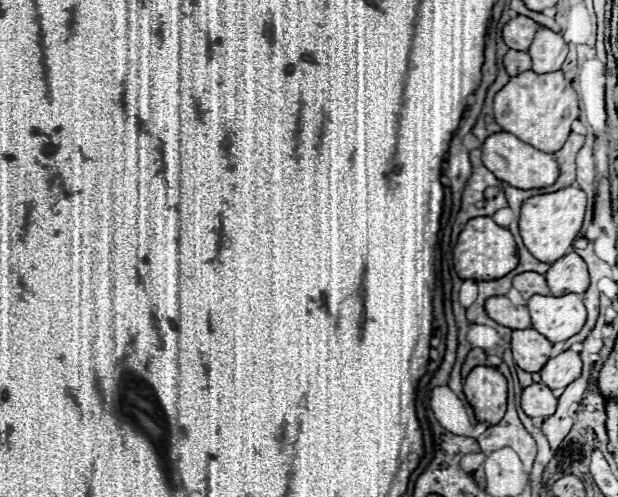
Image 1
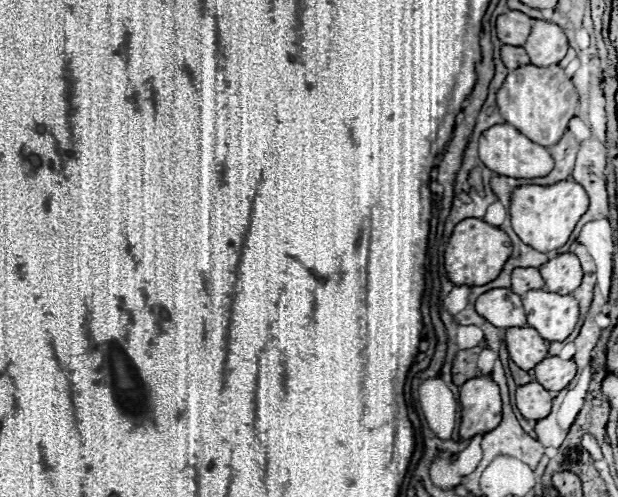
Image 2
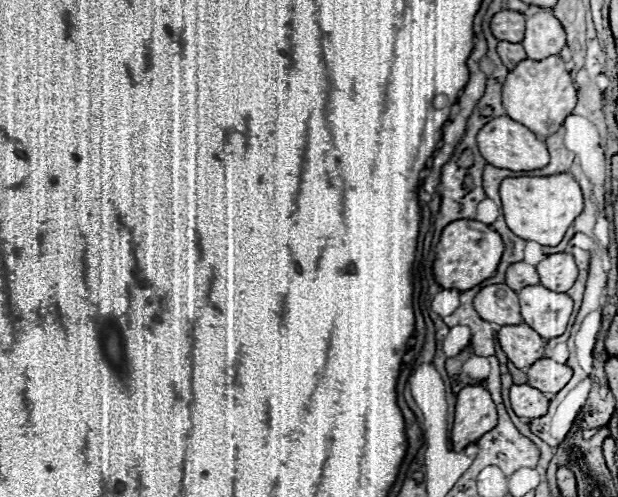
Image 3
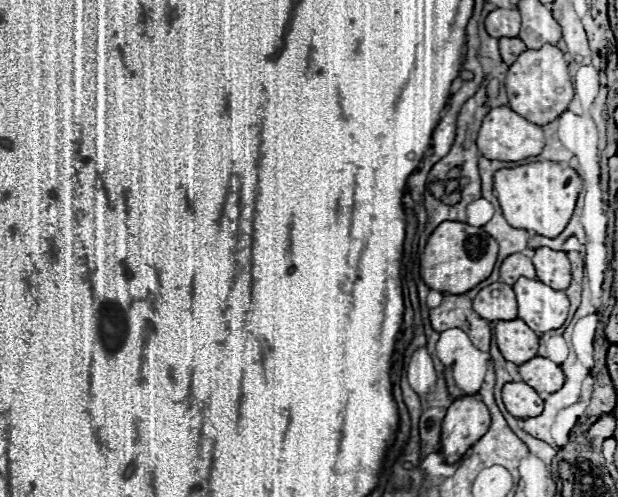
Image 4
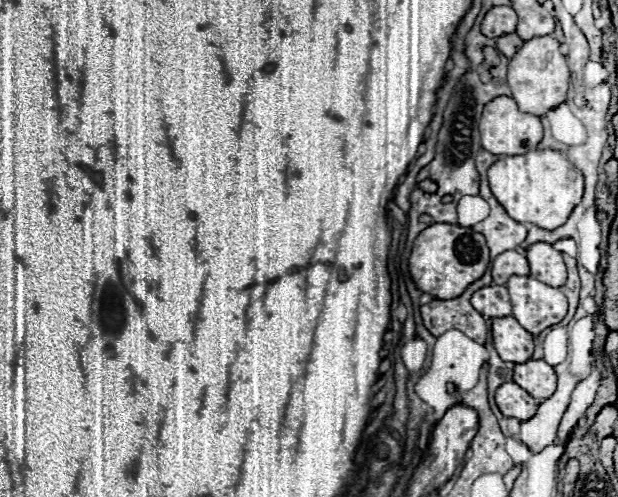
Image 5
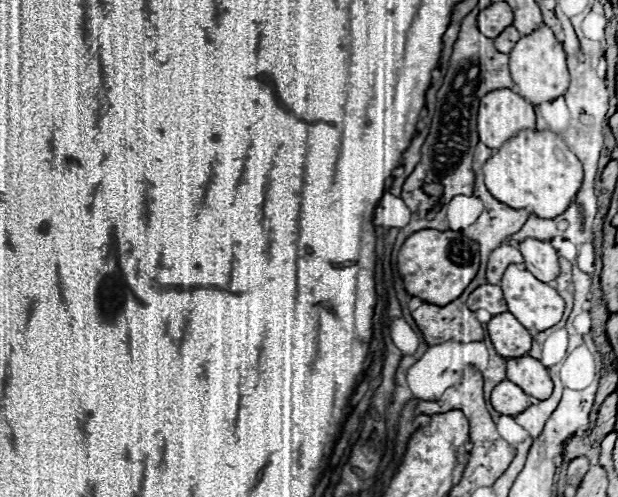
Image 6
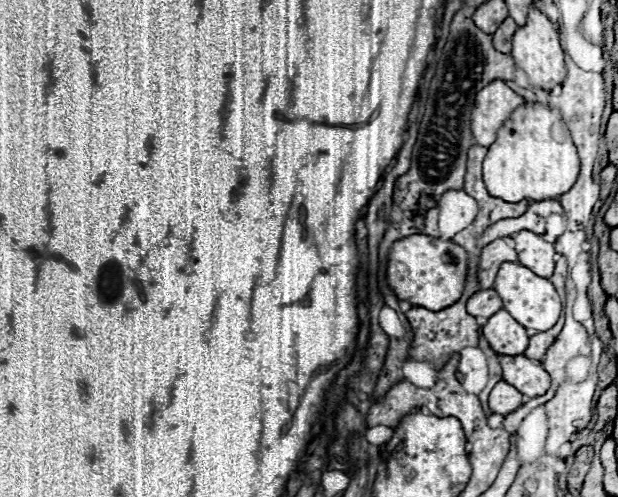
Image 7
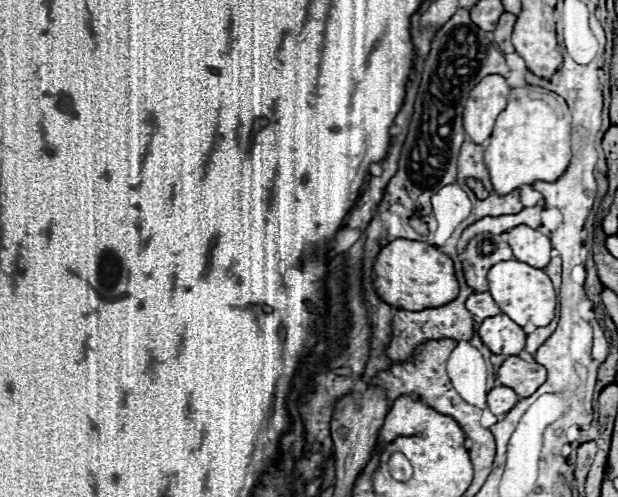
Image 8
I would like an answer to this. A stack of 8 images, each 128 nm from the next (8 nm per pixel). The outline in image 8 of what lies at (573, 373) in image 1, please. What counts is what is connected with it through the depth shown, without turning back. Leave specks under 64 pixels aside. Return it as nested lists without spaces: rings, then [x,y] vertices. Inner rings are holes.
[[[510,356],[498,370],[496,384],[512,388],[520,398],[532,396],[546,382],[546,368],[536,362],[526,362],[518,356]]]

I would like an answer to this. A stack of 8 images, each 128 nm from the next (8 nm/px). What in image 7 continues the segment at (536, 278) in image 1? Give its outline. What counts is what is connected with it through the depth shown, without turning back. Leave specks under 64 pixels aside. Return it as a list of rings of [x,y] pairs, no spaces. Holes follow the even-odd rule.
[[[512,238],[494,240],[494,242],[490,242],[488,246],[482,248],[480,270],[478,270],[478,280],[480,280],[482,288],[492,288],[494,286],[496,272],[500,270],[500,264],[504,264],[504,260],[518,260]]]

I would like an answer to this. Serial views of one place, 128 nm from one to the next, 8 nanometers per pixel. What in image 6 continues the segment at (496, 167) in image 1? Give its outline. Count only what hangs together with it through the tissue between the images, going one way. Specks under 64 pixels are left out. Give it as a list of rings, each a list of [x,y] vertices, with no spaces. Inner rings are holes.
[[[502,88],[486,94],[478,108],[480,142],[492,150],[502,148],[522,130],[536,128],[534,106],[522,100],[516,92]]]

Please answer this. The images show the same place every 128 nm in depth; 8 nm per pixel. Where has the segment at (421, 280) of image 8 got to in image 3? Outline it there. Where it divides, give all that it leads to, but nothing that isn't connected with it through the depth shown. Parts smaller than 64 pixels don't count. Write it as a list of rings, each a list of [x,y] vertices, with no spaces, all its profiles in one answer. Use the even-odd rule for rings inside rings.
[[[454,220],[450,222],[438,242],[434,260],[434,278],[442,288],[470,290],[480,282],[494,276],[504,252],[504,242],[496,230],[476,220]]]

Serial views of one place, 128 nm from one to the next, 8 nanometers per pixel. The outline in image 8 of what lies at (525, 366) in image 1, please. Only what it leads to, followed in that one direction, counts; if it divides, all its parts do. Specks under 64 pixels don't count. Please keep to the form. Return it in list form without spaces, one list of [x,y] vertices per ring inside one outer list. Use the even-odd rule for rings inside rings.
[[[496,314],[492,318],[486,318],[478,334],[482,342],[494,352],[494,354],[504,354],[504,356],[516,356],[526,344],[526,332],[512,322],[504,314]]]

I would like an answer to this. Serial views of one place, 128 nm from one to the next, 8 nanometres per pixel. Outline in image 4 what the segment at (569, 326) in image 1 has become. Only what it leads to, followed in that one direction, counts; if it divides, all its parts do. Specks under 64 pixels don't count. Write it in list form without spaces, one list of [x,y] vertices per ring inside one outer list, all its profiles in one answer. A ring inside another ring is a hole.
[[[520,278],[514,284],[518,300],[518,318],[524,320],[536,334],[556,330],[568,316],[568,296],[538,280]]]

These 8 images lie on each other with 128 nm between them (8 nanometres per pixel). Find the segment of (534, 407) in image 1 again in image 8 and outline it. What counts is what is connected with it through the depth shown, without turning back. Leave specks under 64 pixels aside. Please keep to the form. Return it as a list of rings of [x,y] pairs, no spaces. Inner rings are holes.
[[[494,386],[488,392],[488,408],[496,416],[502,416],[502,414],[510,412],[518,404],[518,400],[520,400],[520,396],[508,386]]]

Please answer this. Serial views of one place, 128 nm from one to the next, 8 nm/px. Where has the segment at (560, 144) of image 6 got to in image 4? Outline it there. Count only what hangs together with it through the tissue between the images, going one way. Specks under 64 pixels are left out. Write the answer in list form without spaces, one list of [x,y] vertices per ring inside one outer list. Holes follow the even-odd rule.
[[[532,162],[518,168],[504,168],[494,176],[494,190],[502,206],[504,218],[512,228],[556,238],[572,218],[582,180],[574,168],[554,162]]]

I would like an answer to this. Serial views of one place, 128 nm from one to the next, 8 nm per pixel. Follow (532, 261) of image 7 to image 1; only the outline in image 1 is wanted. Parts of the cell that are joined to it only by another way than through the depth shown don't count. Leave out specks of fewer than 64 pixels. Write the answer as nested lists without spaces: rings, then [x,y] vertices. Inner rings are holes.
[[[570,252],[550,266],[546,272],[546,282],[554,296],[564,296],[564,292],[584,294],[590,286],[588,266],[578,254]]]

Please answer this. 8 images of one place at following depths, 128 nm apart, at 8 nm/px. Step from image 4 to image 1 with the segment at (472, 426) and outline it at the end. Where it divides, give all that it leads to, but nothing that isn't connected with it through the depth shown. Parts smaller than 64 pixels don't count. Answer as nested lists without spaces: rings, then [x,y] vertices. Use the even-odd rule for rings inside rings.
[[[476,366],[464,380],[464,394],[470,400],[476,418],[486,424],[498,424],[506,412],[506,378],[492,366]]]

